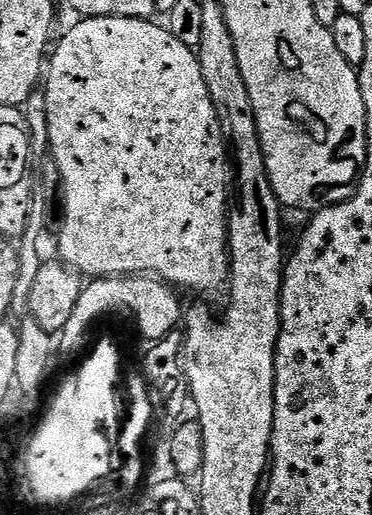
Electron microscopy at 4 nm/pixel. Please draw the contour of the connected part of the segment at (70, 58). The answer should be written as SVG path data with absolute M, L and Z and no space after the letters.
M88 16L78 21L59 40L59 45L54 45L49 56L49 63L45 68L45 91L48 104L48 130L50 155L59 168L61 181L61 201L63 200L63 229L59 232L58 259L62 260L69 268L87 278L101 276L126 276L128 274L154 274L158 279L174 286L176 289L188 288L191 292L215 292L219 287L226 285L229 280L229 253L227 251L227 205L229 203L229 153L223 139L221 122L217 118L217 110L209 98L209 90L205 86L205 78L201 78L201 66L196 49L185 46L185 42L177 42L173 34L162 23L155 24L154 19L138 20L137 18L125 18L124 16Z

